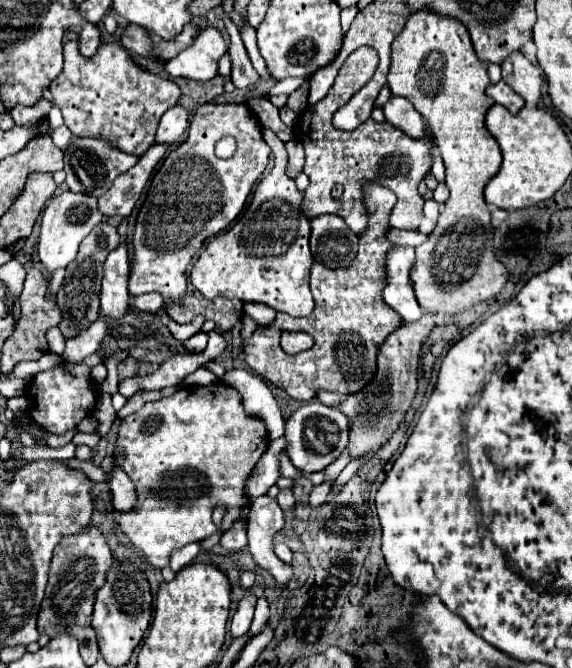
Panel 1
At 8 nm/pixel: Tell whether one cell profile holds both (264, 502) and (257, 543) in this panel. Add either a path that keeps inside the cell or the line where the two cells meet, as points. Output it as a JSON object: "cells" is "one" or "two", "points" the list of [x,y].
{"cells":"one","points":[[256,505],[264,533]]}

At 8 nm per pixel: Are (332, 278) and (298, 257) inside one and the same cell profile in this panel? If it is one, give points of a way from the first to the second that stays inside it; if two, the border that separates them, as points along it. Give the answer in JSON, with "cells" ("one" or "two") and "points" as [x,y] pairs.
{"cells":"two","points":[[277,312],[288,314],[291,318],[306,318],[309,314],[312,314],[315,301],[309,286],[309,278],[311,277],[311,268],[315,262]]}

